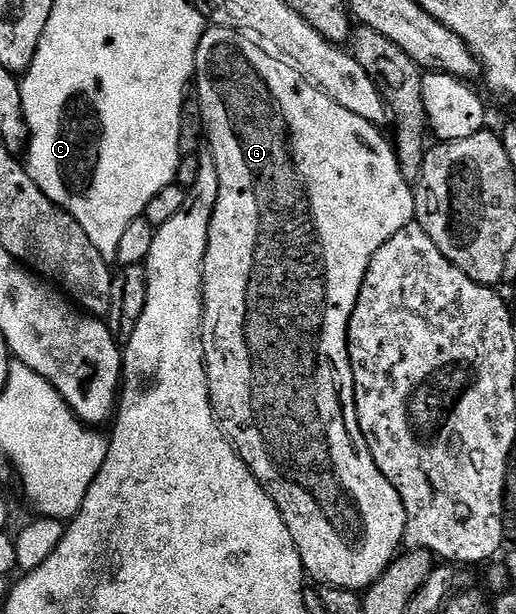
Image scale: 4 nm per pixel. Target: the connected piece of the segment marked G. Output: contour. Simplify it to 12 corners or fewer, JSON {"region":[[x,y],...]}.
{"region":[[209,25],[212,411],[321,587],[401,553],[348,325],[393,143]]}

